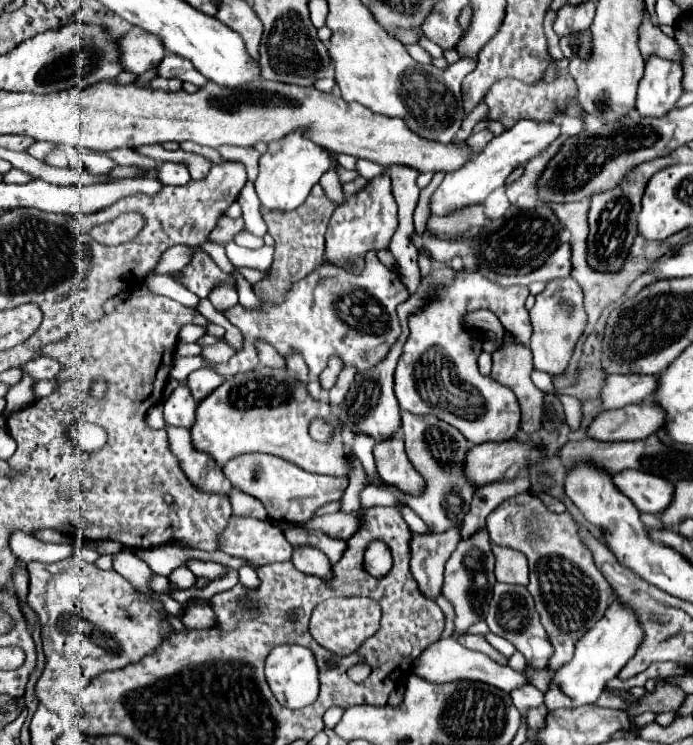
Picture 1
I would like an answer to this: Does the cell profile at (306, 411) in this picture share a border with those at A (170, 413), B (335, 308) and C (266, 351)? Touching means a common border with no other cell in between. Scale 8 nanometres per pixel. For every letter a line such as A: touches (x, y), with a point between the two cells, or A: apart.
A: touches (194, 415)
B: touches (242, 372)
C: touches (272, 367)

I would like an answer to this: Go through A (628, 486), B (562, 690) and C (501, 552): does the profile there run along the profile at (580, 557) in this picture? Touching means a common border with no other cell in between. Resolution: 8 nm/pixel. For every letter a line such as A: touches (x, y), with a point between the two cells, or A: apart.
A: apart
B: touches (582, 636)
C: touches (518, 551)

